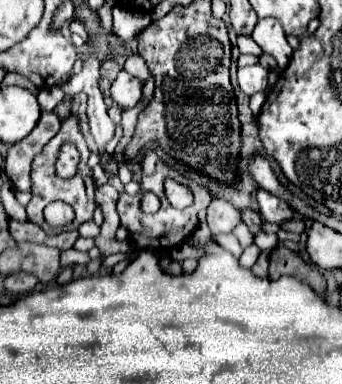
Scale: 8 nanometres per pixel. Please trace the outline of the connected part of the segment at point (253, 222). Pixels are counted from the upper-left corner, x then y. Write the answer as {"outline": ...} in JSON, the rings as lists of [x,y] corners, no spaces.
{"outline":[[[247,209],[247,211],[243,211],[243,221],[245,221],[245,225],[249,227],[249,231],[251,231],[253,235],[259,233],[259,225],[261,225],[261,217],[259,217],[259,213]]]}

